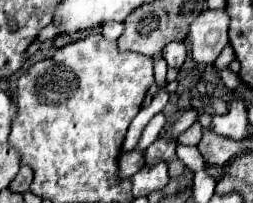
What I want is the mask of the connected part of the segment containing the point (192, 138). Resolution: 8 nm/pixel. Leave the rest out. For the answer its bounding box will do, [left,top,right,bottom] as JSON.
[177,120,203,146]

